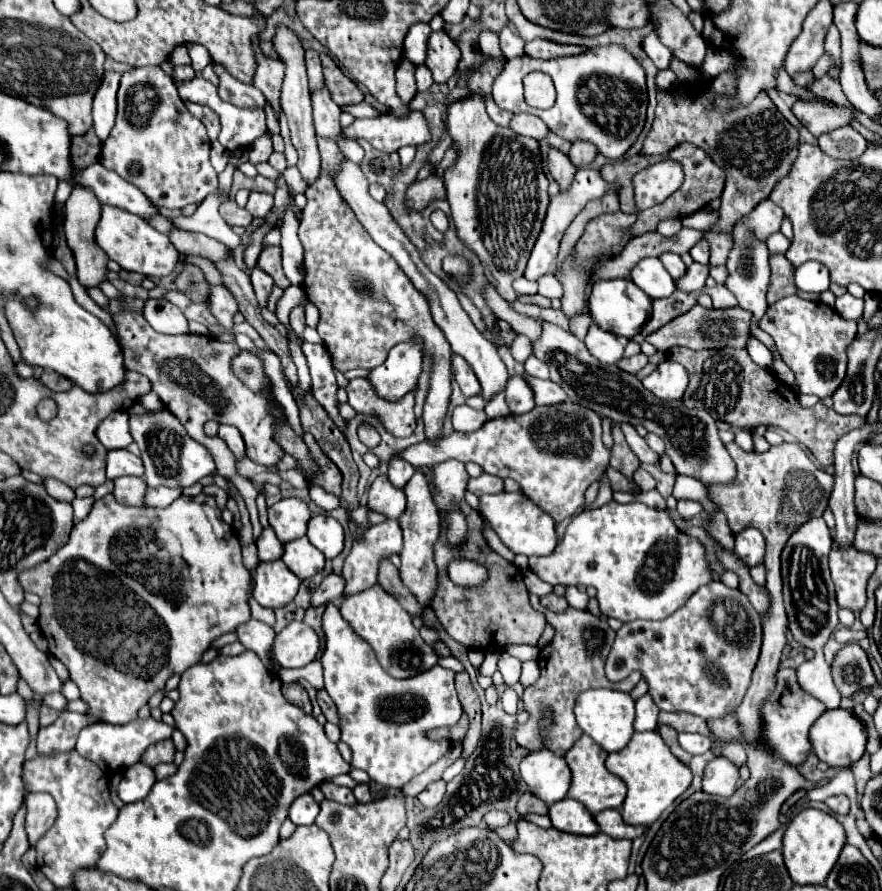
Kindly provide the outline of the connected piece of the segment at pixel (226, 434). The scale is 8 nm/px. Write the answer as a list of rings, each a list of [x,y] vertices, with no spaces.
[[[219,424],[219,434],[217,434],[225,444],[227,448],[233,452],[235,460],[241,460],[245,456],[245,444],[243,444],[243,436],[241,432],[235,428],[235,426],[227,426],[227,424]]]

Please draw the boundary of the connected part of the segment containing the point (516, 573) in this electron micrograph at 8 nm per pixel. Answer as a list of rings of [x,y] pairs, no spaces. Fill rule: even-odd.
[[[467,502],[459,504],[459,510],[463,516],[467,516],[467,538],[461,546],[447,544],[447,528],[445,528],[445,516],[441,520],[441,536],[435,544],[435,564],[439,570],[437,576],[437,590],[429,606],[437,614],[439,622],[447,630],[447,634],[463,644],[469,650],[483,650],[483,652],[503,652],[509,644],[531,644],[535,646],[543,628],[545,628],[545,616],[539,612],[531,612],[529,606],[529,592],[523,582],[521,570],[503,560],[497,552],[491,550],[483,536],[483,518],[477,510],[473,510]],[[451,550],[459,550],[459,556],[453,556]],[[451,558],[471,558],[477,562],[487,564],[489,578],[485,586],[479,588],[461,588],[455,586],[449,576],[443,572],[443,562],[449,562]]]

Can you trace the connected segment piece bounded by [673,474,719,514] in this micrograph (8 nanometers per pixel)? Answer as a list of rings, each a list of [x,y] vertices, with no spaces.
[[[677,474],[673,496],[677,500],[695,500],[695,502],[699,502],[703,506],[703,512],[707,512],[707,514],[717,514],[719,512],[719,506],[711,500],[711,496],[707,496],[707,486],[701,484],[699,480],[691,478],[691,476]]]

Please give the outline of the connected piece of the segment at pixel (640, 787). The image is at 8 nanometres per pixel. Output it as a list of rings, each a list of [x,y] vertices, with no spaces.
[[[657,732],[633,734],[631,742],[623,750],[607,756],[605,766],[615,776],[623,778],[629,788],[627,798],[621,806],[621,816],[627,824],[633,826],[651,826],[661,816],[661,812],[689,788],[693,780],[691,770],[671,754]]]

